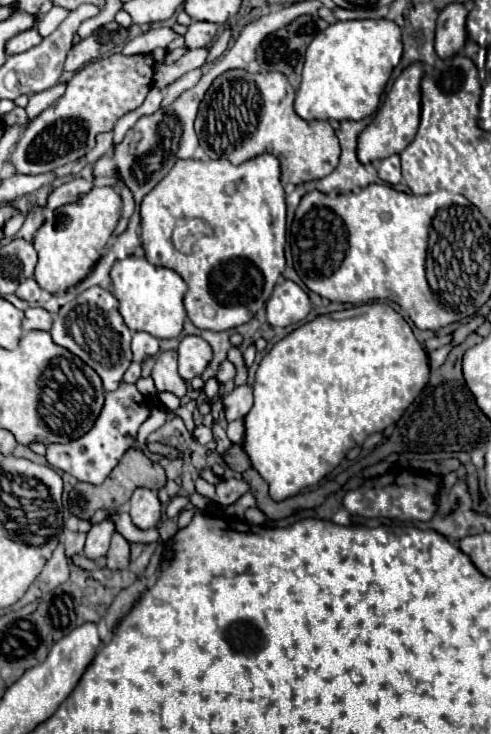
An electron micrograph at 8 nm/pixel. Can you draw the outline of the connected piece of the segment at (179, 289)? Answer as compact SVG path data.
M128 257L114 263L110 277L114 295L120 301L120 315L130 331L146 331L158 339L172 339L182 333L186 319L182 299L188 287L176 271L150 265L142 257Z

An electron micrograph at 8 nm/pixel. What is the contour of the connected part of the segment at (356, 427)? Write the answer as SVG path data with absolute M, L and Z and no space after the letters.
M366 303L360 307L352 307L346 311L336 311L336 313L328 313L328 315L320 315L312 321L308 321L306 325L300 325L298 329L294 329L290 335L286 335L282 341L278 341L260 361L258 369L256 369L256 379L252 385L254 391L254 405L252 409L246 413L244 417L244 441L242 441L242 449L246 451L248 459L252 461L252 467L260 473L260 477L268 483L270 487L270 497L274 501L284 501L288 497L298 495L302 489L316 485L322 477L326 477L344 457L346 453L356 447L362 445L364 439L372 433L384 431L388 425L396 423L404 411L414 403L414 399L420 395L420 391L424 389L424 385L428 383L430 377L430 367L428 367L428 353L424 349L422 343L418 343L418 339L414 337L410 325L404 321L404 317L394 311L388 303Z

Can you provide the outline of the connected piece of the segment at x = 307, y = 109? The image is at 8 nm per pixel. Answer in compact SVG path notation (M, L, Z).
M362 19L362 21L336 21L322 33L314 37L314 41L306 49L306 63L303 65L300 89L296 93L294 109L304 121L360 121L376 113L380 105L380 97L386 89L386 83L392 75L392 69L398 65L402 57L402 35L400 27L388 19Z

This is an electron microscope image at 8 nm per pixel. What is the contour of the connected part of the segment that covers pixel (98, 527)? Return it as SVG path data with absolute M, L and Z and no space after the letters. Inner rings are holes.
M102 521L102 523L96 523L92 525L92 529L88 531L88 537L86 537L86 545L84 545L84 557L88 559L98 559L102 555L106 555L108 551L108 545L110 545L110 537L114 535L114 523L112 521Z

